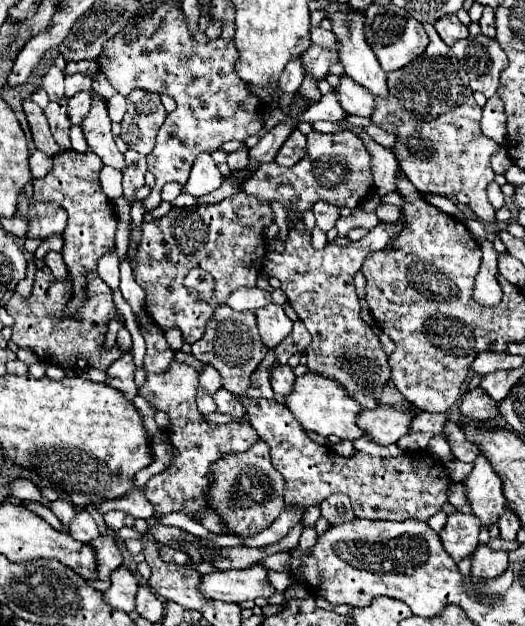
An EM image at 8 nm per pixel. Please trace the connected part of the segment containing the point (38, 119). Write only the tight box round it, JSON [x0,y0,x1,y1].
[23,100,63,158]

